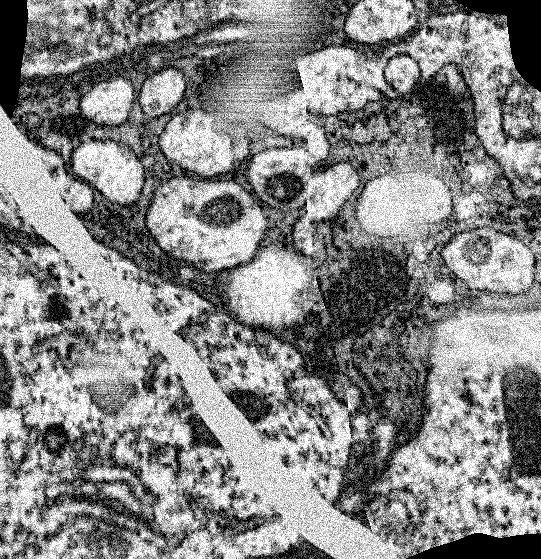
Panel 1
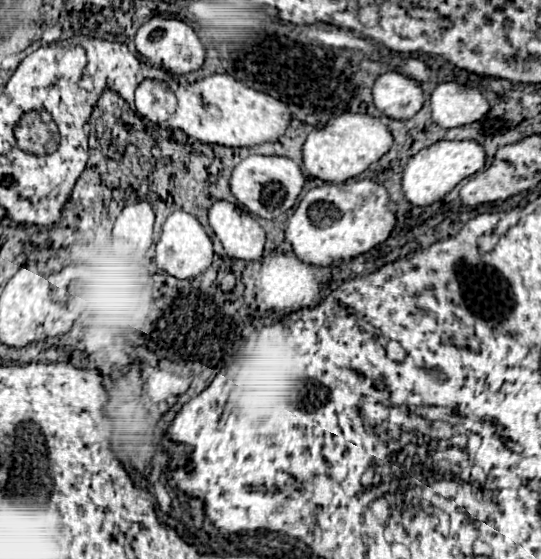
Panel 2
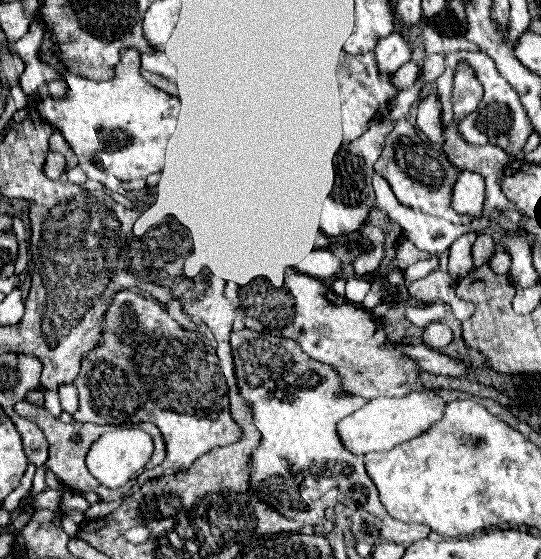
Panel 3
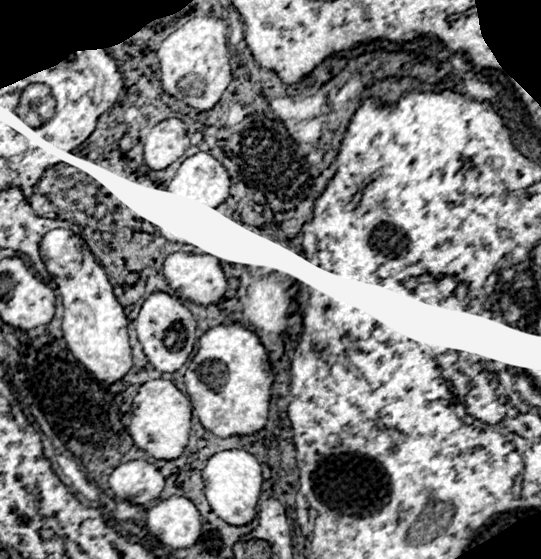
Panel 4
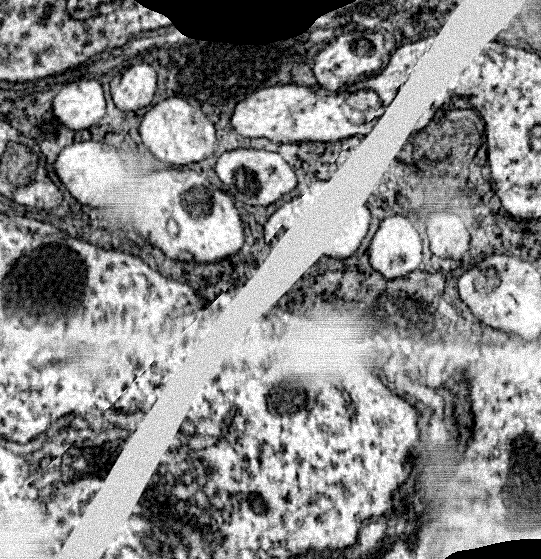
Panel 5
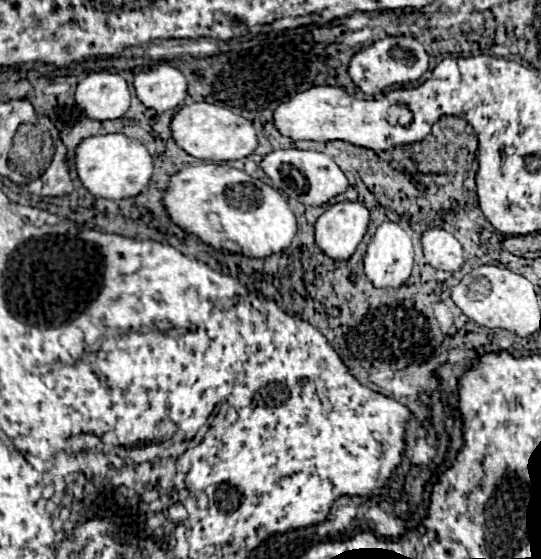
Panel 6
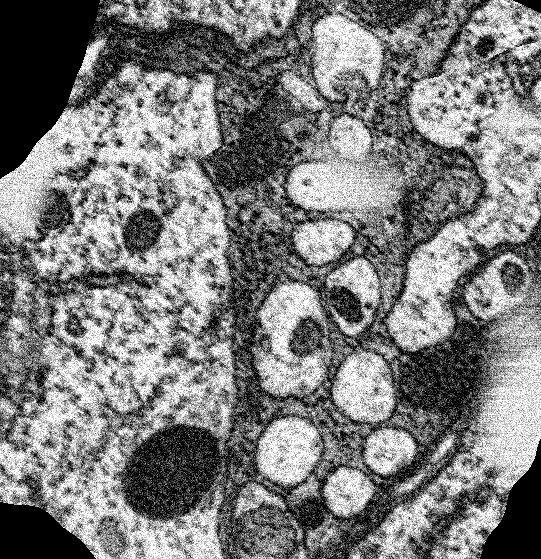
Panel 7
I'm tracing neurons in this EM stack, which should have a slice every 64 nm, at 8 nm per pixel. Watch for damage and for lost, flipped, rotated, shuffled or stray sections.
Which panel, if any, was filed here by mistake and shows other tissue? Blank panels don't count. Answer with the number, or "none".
3

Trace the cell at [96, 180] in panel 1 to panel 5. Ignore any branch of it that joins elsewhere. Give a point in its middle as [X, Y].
[96, 176]

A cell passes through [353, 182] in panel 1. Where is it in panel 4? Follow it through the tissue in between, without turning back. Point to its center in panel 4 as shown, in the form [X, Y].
[199, 278]

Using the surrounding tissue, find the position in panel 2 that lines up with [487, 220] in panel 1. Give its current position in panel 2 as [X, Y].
[75, 250]

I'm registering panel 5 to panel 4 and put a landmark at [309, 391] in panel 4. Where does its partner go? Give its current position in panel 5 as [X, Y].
[146, 288]

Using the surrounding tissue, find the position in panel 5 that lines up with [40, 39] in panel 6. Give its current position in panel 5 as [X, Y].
[20, 56]

